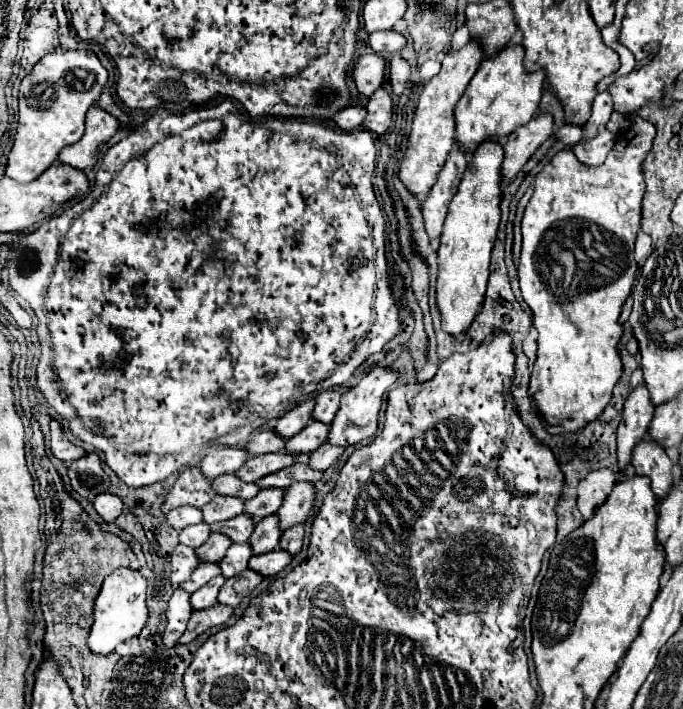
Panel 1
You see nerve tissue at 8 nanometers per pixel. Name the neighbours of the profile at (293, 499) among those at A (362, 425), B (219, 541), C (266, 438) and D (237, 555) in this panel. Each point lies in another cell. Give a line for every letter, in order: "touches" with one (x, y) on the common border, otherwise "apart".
A: apart
B: apart
C: apart
D: apart

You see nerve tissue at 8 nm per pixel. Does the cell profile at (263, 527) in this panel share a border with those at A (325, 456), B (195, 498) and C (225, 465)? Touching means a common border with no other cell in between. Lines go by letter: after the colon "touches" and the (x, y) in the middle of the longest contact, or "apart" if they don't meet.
A: apart
B: apart
C: apart

